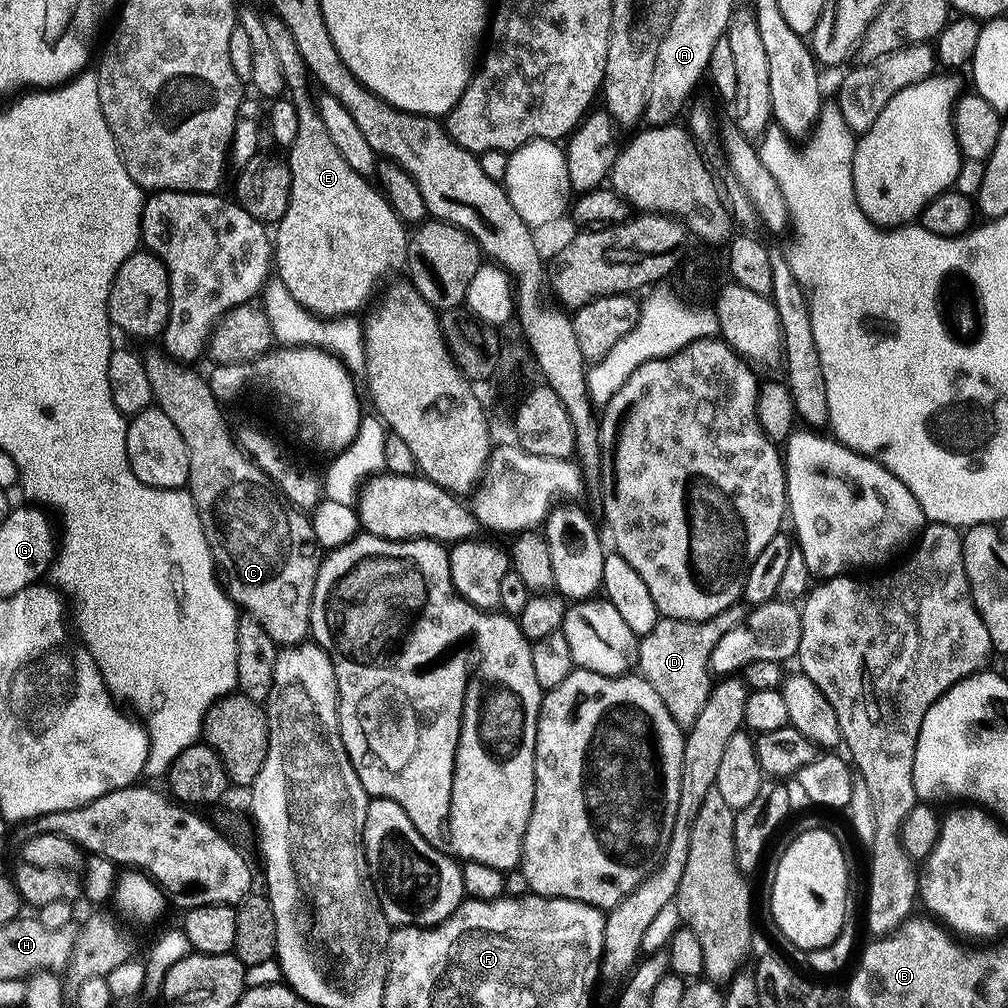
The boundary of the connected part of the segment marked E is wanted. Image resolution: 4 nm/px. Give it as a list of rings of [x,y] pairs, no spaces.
[[[279,18],[269,19],[266,30],[278,53],[278,59],[282,61],[282,74],[286,74],[288,83],[287,91],[298,106],[300,119],[298,138],[286,156],[293,188],[290,190],[289,209],[274,232],[274,268],[279,283],[290,290],[294,302],[298,302],[313,316],[352,318],[360,314],[356,312],[362,311],[364,307],[367,309],[373,303],[371,300],[376,287],[391,272],[407,265],[410,232],[398,214],[394,214],[390,202],[379,187],[369,177],[358,174],[354,166],[342,158],[338,146],[334,146],[334,138],[330,138],[330,130],[326,130],[326,122],[322,122],[320,117],[317,101],[308,97],[310,73],[298,50],[298,42],[294,42],[294,34],[290,34],[284,21]]]

